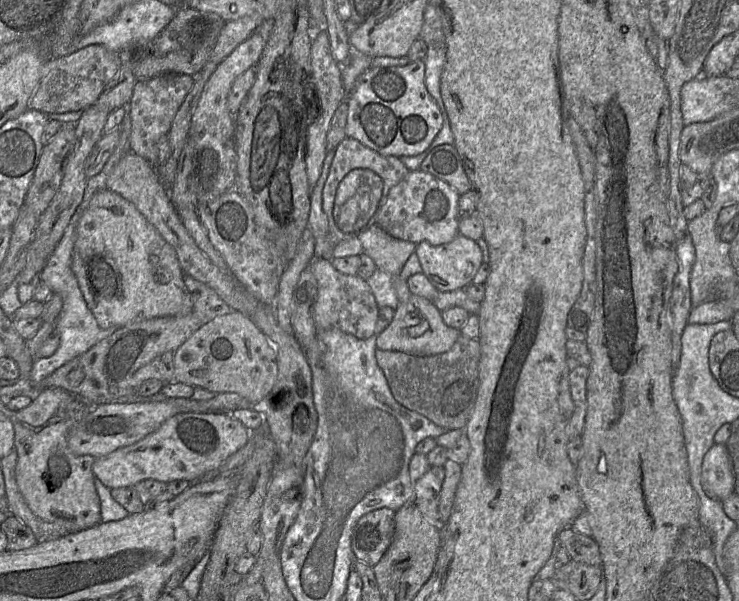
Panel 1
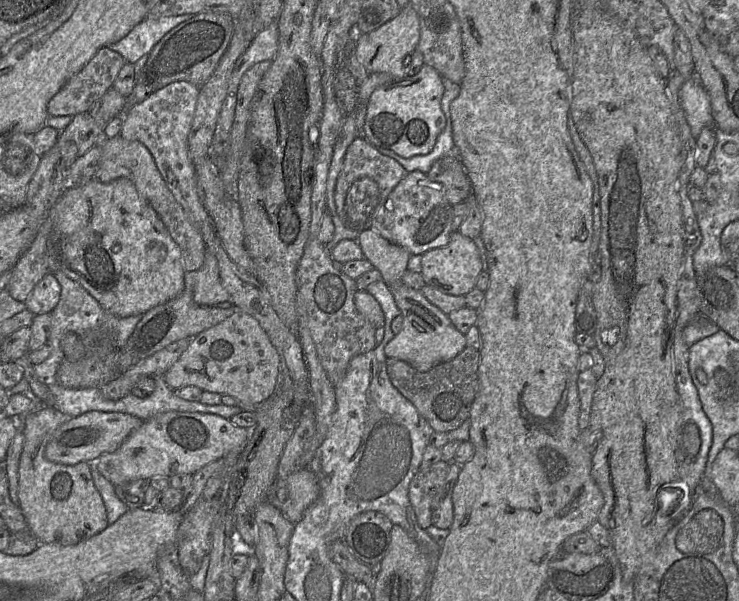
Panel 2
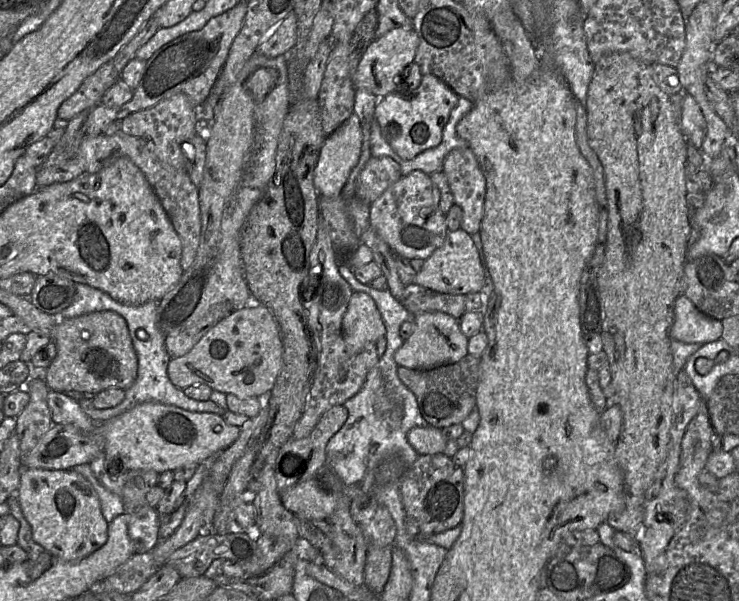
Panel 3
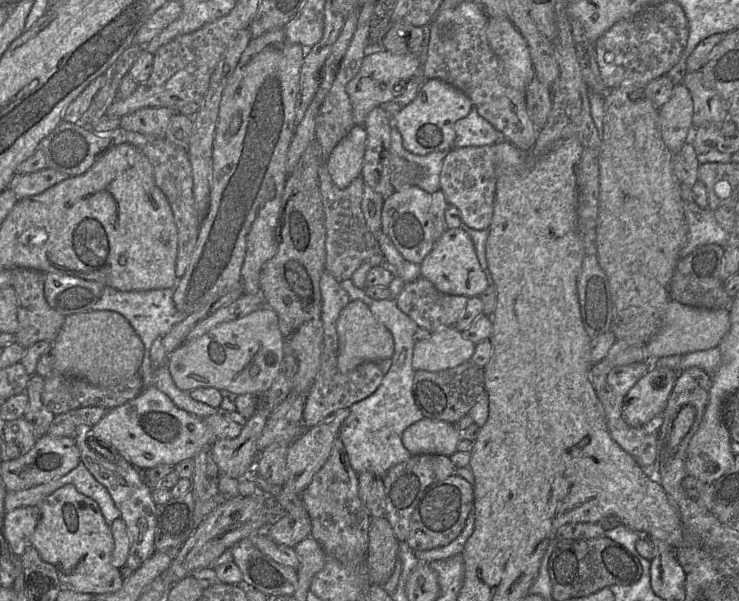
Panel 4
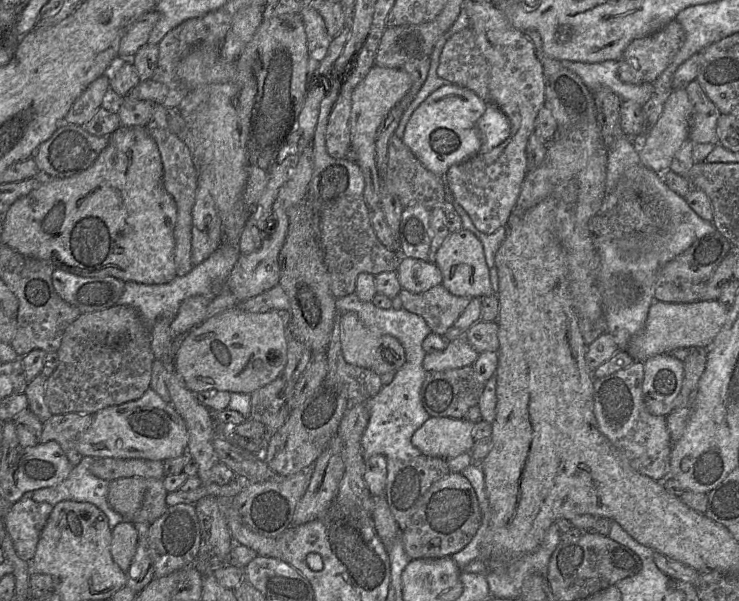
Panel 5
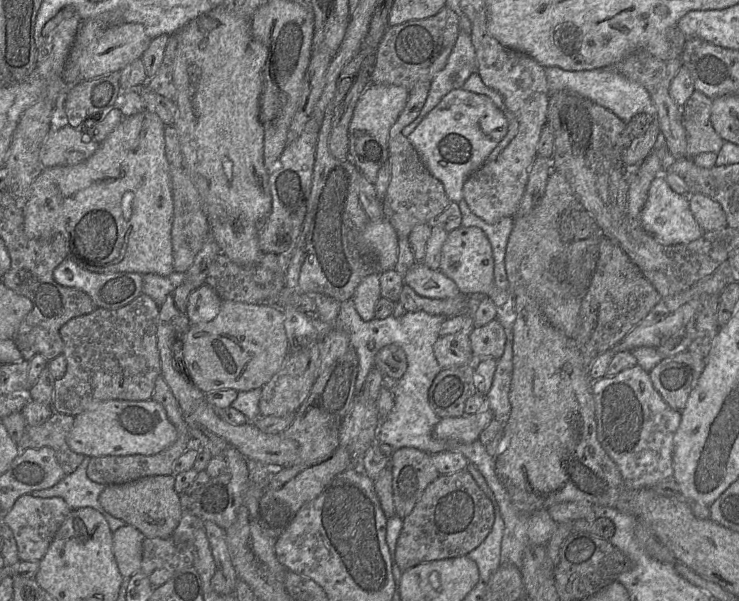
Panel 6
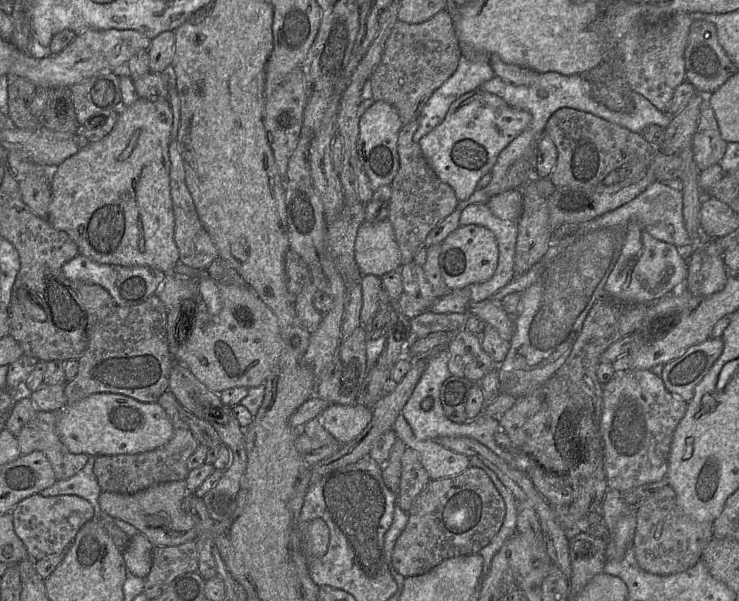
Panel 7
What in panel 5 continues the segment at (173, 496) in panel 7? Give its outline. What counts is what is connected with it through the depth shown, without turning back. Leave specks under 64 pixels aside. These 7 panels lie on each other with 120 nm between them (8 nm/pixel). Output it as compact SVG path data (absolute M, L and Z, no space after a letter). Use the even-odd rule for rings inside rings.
M127 477L109 482L107 499L125 521L151 525L168 508L167 494L161 479Z

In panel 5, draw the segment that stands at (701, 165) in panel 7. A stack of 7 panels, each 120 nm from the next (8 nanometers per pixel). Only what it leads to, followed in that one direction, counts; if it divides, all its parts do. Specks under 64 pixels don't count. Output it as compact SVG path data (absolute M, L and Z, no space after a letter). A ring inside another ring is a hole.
M697 79L691 81L685 89L692 104L689 132L690 141L694 144L711 143L718 145L718 120L723 114L709 99Z

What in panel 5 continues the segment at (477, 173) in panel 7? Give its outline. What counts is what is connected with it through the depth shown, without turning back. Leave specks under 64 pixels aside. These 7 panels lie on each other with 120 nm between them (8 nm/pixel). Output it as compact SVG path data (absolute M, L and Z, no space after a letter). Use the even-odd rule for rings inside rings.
M446 83L414 110L402 141L425 168L444 179L450 166L480 152L481 141L476 124L486 108L487 102L473 91Z

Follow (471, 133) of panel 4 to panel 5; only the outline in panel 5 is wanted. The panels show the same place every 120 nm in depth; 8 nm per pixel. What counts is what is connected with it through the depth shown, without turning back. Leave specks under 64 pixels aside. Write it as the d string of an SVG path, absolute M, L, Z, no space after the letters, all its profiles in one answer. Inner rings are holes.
M494 102L487 103L487 108L478 119L476 127L481 141L481 153L492 150L510 134L509 119Z

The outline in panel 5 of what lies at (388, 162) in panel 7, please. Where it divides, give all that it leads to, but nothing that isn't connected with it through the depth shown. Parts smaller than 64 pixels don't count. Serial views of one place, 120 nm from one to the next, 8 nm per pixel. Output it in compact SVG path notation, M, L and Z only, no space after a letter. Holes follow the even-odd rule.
M376 64L352 93L350 113L350 151L353 161L360 167L365 181L364 200L371 210L380 206L380 176L376 164L376 132L388 112L406 95L411 86L409 74L400 68L385 68Z

